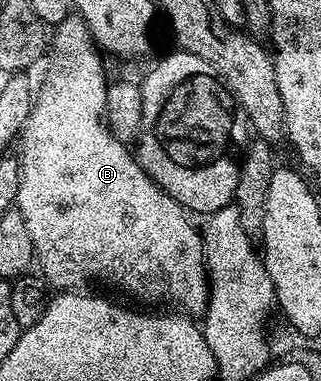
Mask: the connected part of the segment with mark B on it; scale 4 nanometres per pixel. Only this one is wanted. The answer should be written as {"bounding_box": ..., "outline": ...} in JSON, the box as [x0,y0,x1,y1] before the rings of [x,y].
{"bounding_box":[16,16,210,316],"outline":[[[71,16],[64,19],[56,27],[52,34],[52,54],[54,59],[50,62],[50,67],[46,70],[46,79],[42,83],[37,83],[34,96],[34,107],[30,110],[30,115],[26,121],[20,135],[20,146],[22,144],[22,154],[20,153],[20,188],[18,189],[18,200],[16,209],[24,216],[24,224],[28,224],[28,236],[32,236],[34,245],[34,257],[37,269],[41,277],[45,278],[51,287],[62,292],[74,292],[79,288],[86,288],[89,282],[99,282],[102,286],[115,286],[118,290],[123,290],[126,294],[131,294],[134,298],[139,298],[142,302],[167,302],[167,307],[177,308],[187,316],[205,315],[206,305],[210,299],[210,283],[206,277],[206,248],[203,235],[193,226],[191,215],[183,210],[182,205],[168,192],[164,192],[151,178],[140,168],[137,157],[109,130],[108,119],[106,117],[106,88],[108,77],[106,70],[102,67],[103,55],[99,47],[90,36],[90,29],[86,23],[78,16]]]}

